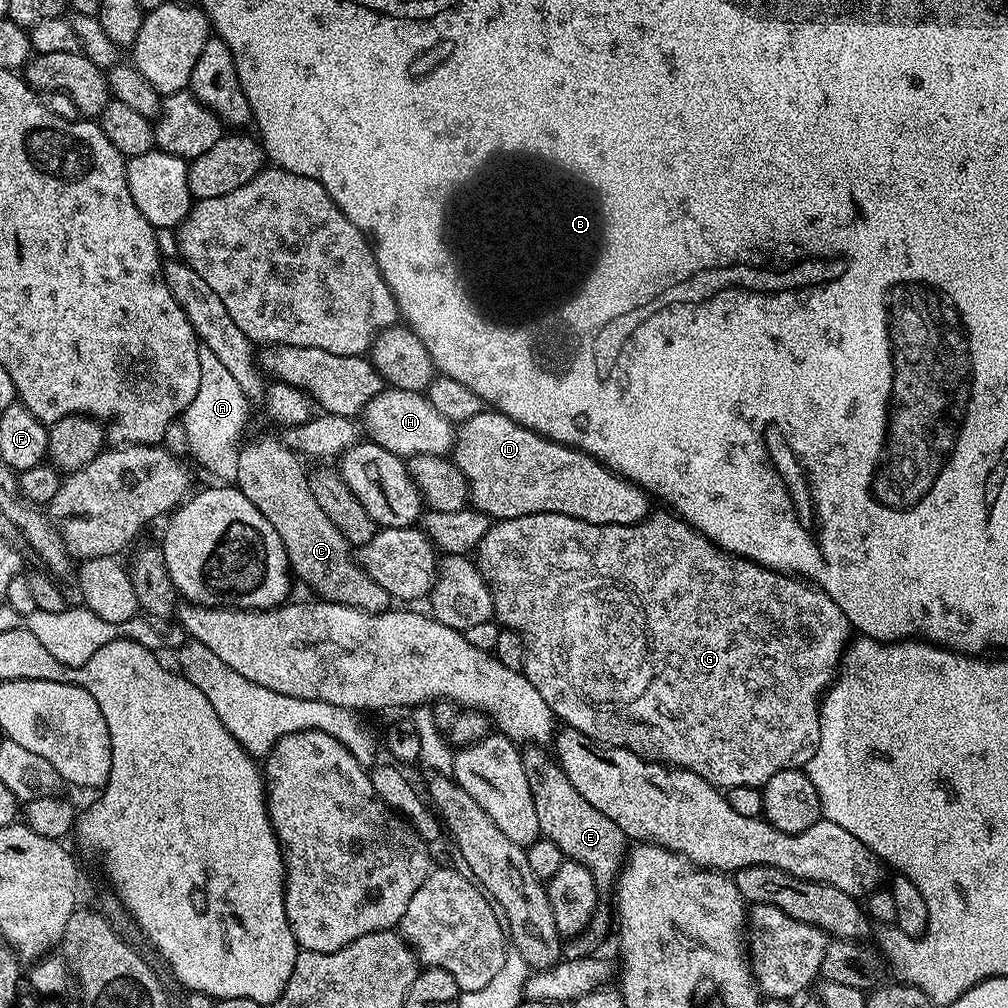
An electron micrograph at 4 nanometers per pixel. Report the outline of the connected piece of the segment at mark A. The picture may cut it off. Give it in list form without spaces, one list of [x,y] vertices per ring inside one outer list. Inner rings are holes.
[[[201,347],[198,354],[198,366],[202,366],[202,378],[198,382],[198,394],[194,394],[194,402],[190,402],[190,406],[184,411],[182,417],[184,436],[188,439],[188,448],[198,463],[205,464],[220,479],[217,481],[232,482],[235,481],[238,474],[238,454],[242,444],[240,434],[248,422],[250,401],[246,398],[246,394],[242,394],[242,386],[238,386],[238,382],[234,382],[230,370],[226,370],[226,366],[222,366],[222,362],[218,362],[215,354],[206,347]]]

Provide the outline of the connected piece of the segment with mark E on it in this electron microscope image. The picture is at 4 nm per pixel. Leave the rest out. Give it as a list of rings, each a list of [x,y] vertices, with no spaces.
[[[528,746],[520,754],[520,761],[526,770],[526,778],[530,778],[530,794],[534,794],[534,811],[538,814],[540,835],[543,839],[554,842],[554,846],[558,846],[558,850],[562,850],[566,860],[573,860],[586,866],[586,870],[590,870],[590,874],[594,878],[597,889],[611,889],[616,883],[617,876],[620,875],[620,869],[626,859],[626,853],[629,851],[629,837],[624,835],[621,828],[614,826],[614,822],[610,822],[610,818],[606,818],[606,814],[594,810],[594,806],[590,806],[590,802],[586,802],[586,798],[582,798],[582,794],[578,794],[578,790],[574,790],[574,786],[570,786],[570,778],[566,778],[559,763],[551,755],[544,756],[544,752],[543,747]]]

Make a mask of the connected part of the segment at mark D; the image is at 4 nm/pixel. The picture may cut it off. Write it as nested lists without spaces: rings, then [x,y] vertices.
[[[485,410],[465,420],[454,432],[451,459],[468,480],[470,504],[493,521],[522,518],[530,514],[566,514],[595,524],[636,524],[650,515],[650,497],[637,484],[607,468],[586,452],[554,442],[495,410]]]

